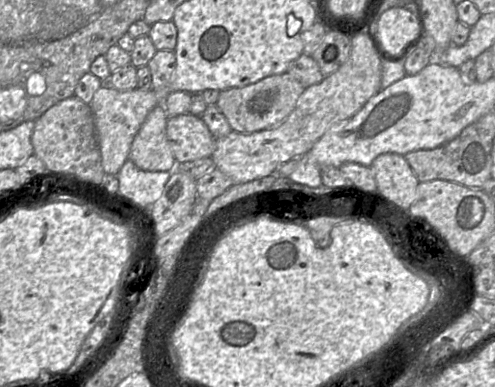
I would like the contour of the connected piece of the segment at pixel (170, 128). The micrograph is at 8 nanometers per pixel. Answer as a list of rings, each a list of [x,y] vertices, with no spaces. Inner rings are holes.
[[[188,113],[169,117],[166,133],[178,164],[211,157],[215,150],[215,138],[201,116]]]

